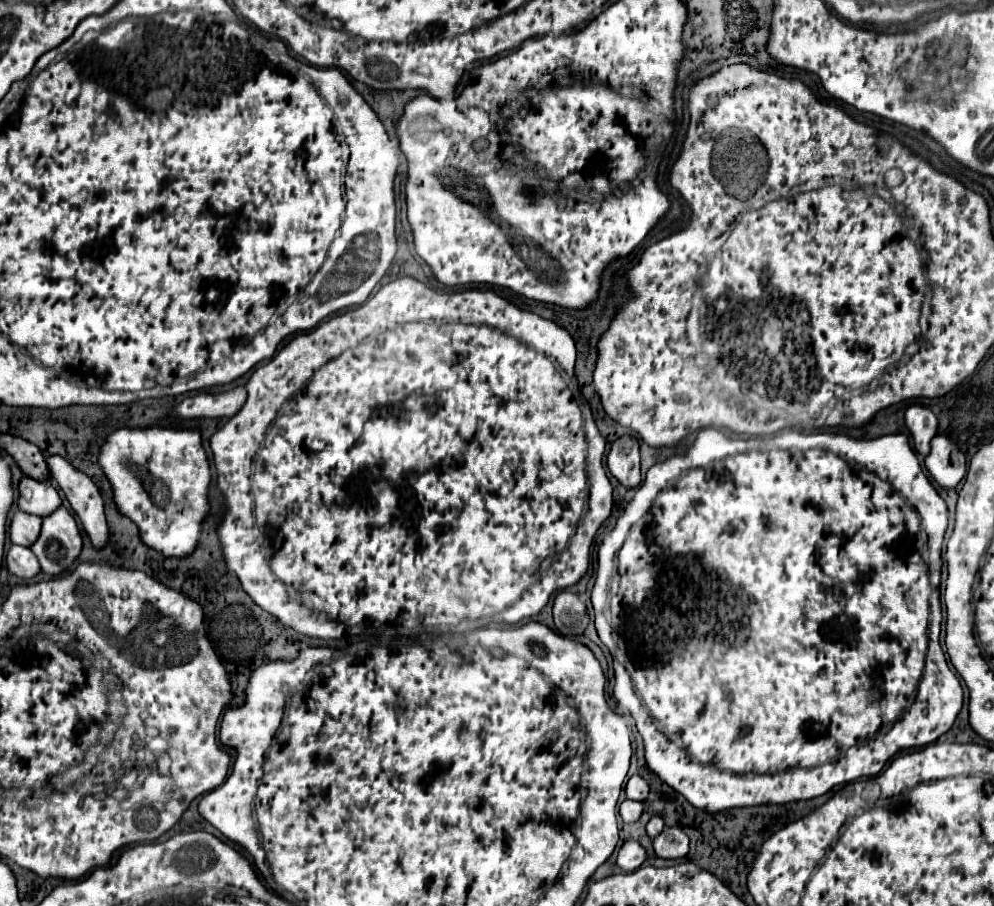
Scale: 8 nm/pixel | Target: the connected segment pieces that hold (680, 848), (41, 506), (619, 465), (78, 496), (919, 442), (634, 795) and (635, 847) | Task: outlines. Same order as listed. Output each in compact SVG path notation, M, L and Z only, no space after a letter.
M664 827L654 839L654 851L662 859L680 859L688 855L688 837L680 827Z
M22 477L18 491L20 491L20 501L18 501L20 509L36 517L48 517L50 513L54 513L54 509L62 505L58 491L50 483Z
M632 435L618 437L606 457L610 473L628 489L640 485L640 449L638 439Z
M54 455L48 457L50 473L64 491L72 511L80 517L86 535L94 549L104 549L108 541L108 525L104 517L104 501L98 487L82 471L74 469L66 459Z
M910 405L906 409L906 415L904 415L904 421L906 421L906 427L910 429L912 433L912 439L914 439L914 447L920 455L928 455L930 451L930 441L932 437L936 435L938 431L938 421L934 417L934 413L926 407L920 407L920 405Z
M632 775L626 783L626 797L634 801L646 801L648 797L648 783L640 775Z
M626 841L618 851L616 863L624 871L636 871L644 863L644 859L646 859L644 847L640 843L636 843L636 841Z

